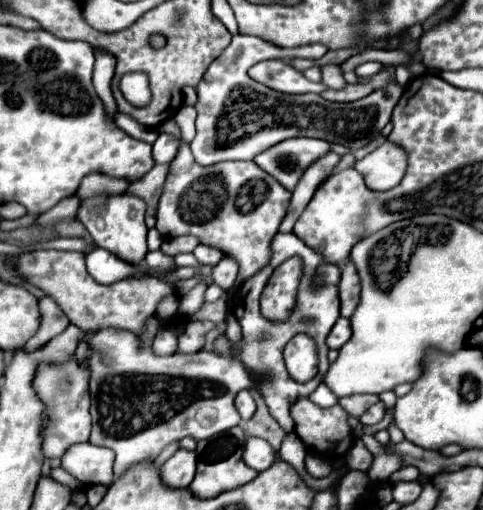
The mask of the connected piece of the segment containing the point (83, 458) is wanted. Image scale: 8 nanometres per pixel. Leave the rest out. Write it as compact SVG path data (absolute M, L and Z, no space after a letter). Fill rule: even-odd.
M90 442L72 444L72 448L62 456L62 468L85 487L92 484L110 486L114 482L112 464L114 452Z

